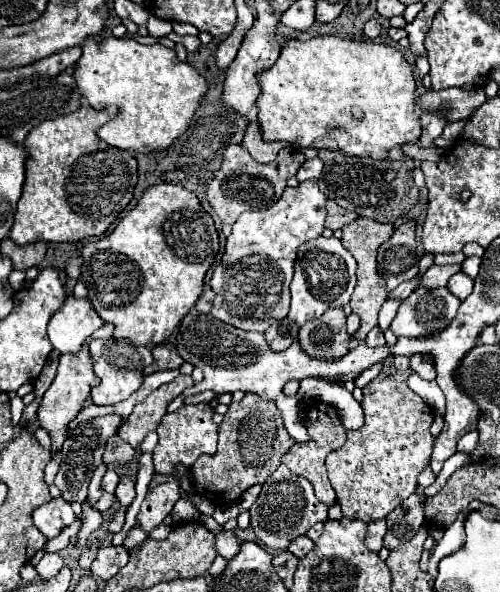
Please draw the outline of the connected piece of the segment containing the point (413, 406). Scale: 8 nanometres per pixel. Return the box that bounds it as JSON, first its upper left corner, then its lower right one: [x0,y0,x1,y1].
[325,365,433,523]

